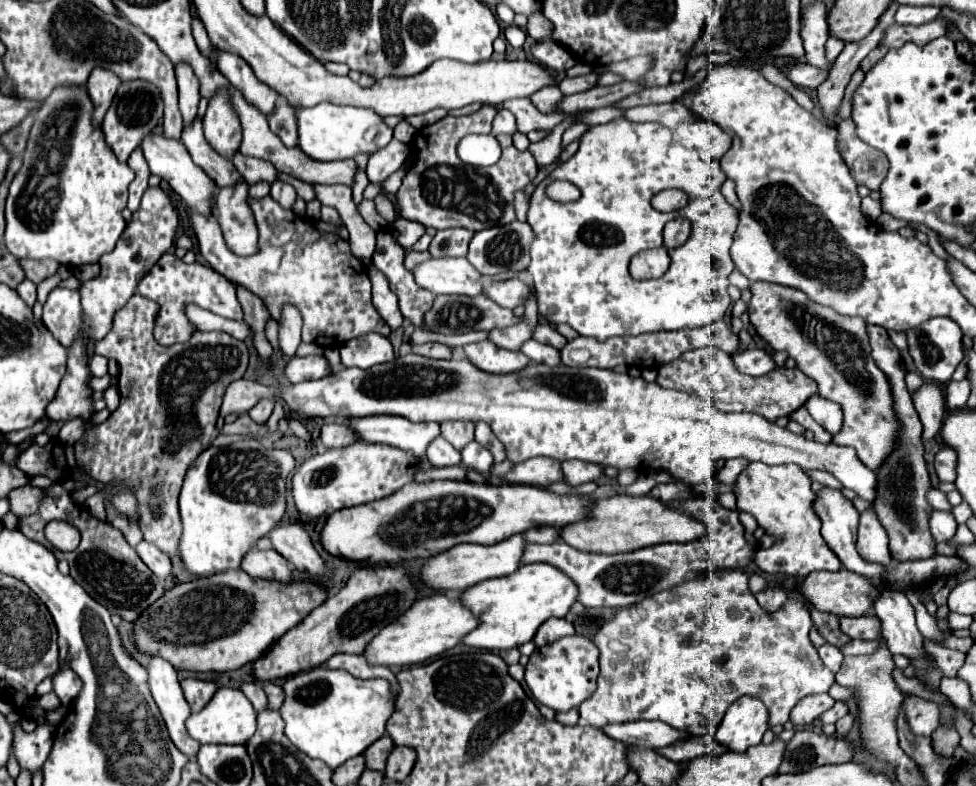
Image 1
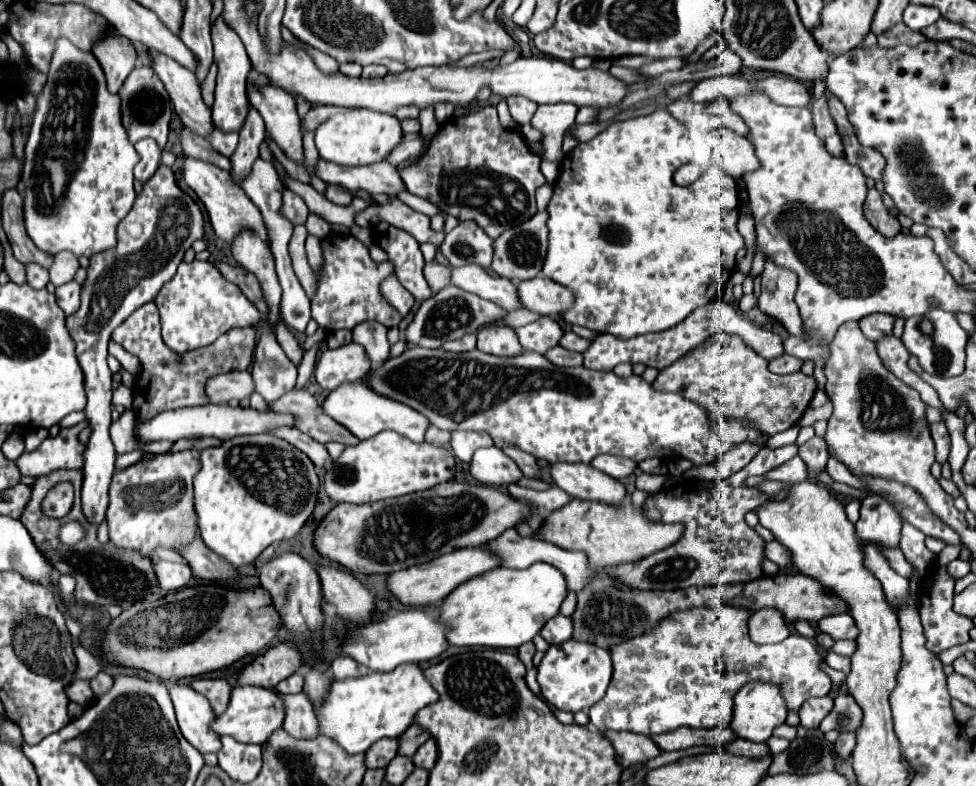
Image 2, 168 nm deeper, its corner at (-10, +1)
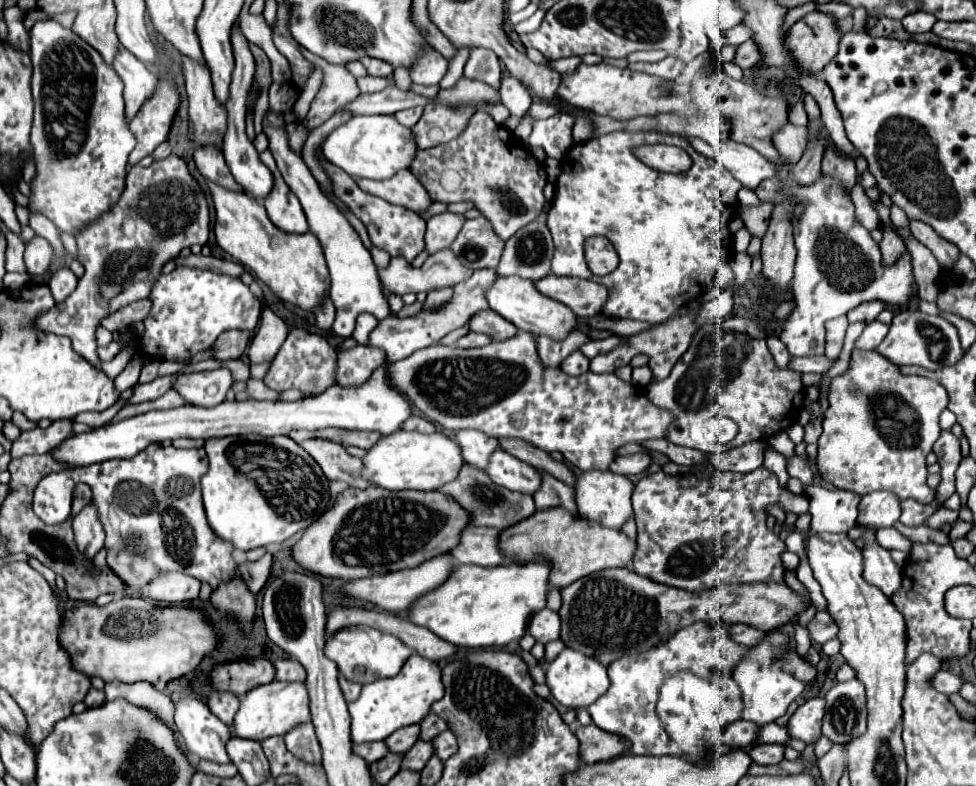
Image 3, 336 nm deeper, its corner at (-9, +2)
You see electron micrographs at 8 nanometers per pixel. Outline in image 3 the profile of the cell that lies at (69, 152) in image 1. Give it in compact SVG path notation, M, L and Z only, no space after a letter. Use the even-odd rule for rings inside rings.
M39 20L29 30L29 56L33 64L33 100L35 118L31 128L33 160L37 178L31 182L31 210L51 218L67 234L77 234L83 224L99 218L119 198L127 176L127 158L135 148L135 134L129 130L123 104L123 82L101 54L79 38L73 30L63 28L57 20Z

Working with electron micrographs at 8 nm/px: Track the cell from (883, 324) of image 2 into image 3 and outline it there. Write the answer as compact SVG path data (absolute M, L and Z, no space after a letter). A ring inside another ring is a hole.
M871 300L871 302L863 302L861 306L853 308L851 314L847 314L847 320L849 322L859 322L859 320L865 320L865 322L871 322L877 318L877 314L883 310L883 302L879 300Z

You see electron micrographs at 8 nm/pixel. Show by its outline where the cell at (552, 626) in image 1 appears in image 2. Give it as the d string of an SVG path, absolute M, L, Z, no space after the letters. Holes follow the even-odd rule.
M556 615L552 617L544 629L540 631L540 635L552 645L552 643L564 643L568 639L572 639L572 633L574 633L574 625L572 625L572 619L570 617L564 617L564 615Z

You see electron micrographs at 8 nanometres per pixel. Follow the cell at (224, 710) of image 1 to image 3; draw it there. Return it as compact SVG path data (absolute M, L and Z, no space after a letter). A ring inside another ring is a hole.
M269 682L263 686L257 686L245 694L241 700L239 712L235 714L233 728L239 738L249 738L249 740L265 740L271 736L285 736L291 728L299 724L311 722L311 712L309 712L309 692L305 682Z

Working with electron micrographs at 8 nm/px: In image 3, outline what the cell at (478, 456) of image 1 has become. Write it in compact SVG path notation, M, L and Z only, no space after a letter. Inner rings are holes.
M501 448L491 454L487 474L491 474L491 480L495 484L529 496L533 496L541 486L541 474L537 468L517 460Z

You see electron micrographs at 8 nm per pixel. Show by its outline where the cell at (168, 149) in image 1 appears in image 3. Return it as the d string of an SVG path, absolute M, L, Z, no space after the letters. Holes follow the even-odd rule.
M207 182L215 204L215 238L217 244L231 254L239 264L251 270L271 292L303 310L315 312L323 306L329 290L327 264L323 262L321 246L311 234L287 234L273 226L263 204L243 192L229 192L213 182Z

